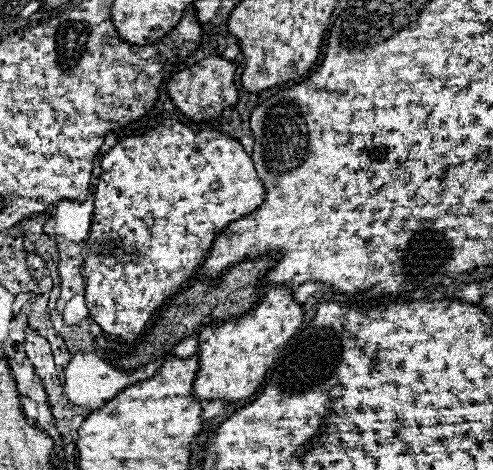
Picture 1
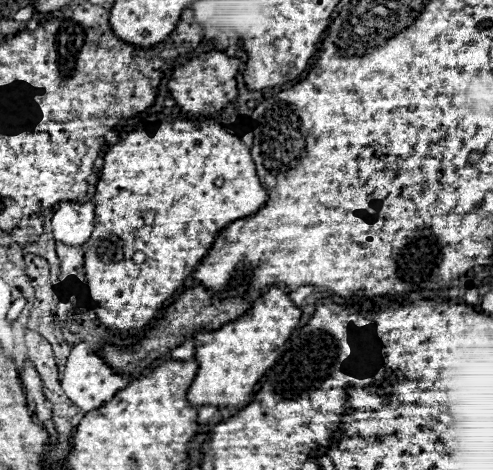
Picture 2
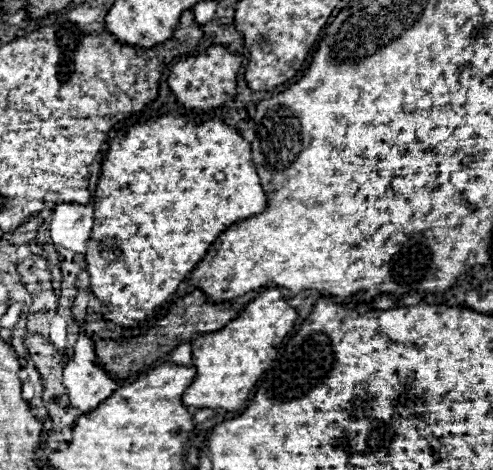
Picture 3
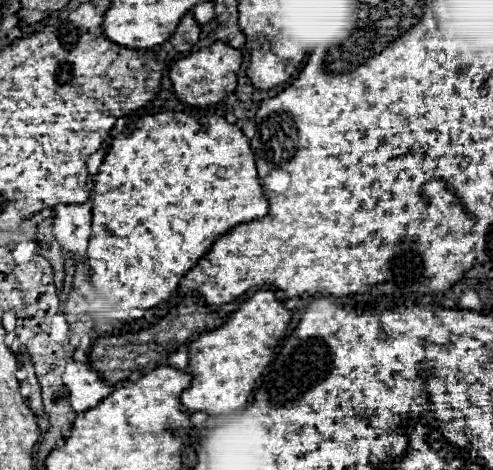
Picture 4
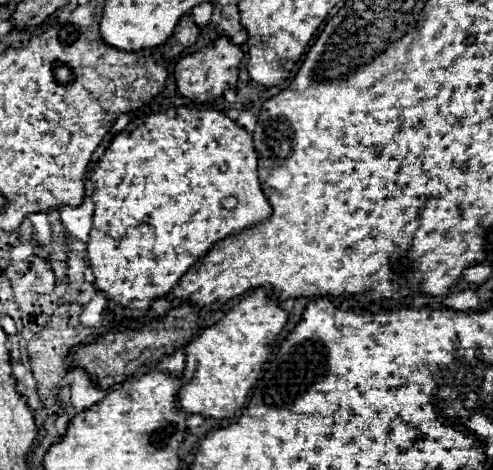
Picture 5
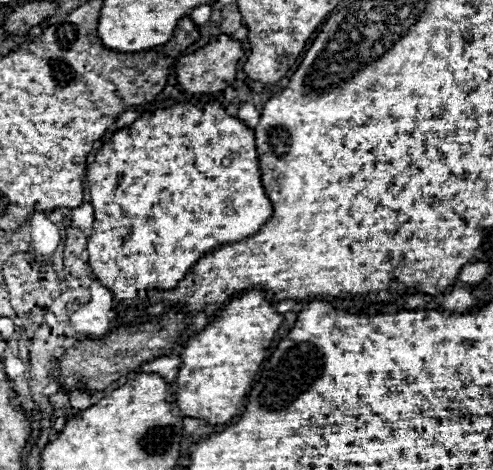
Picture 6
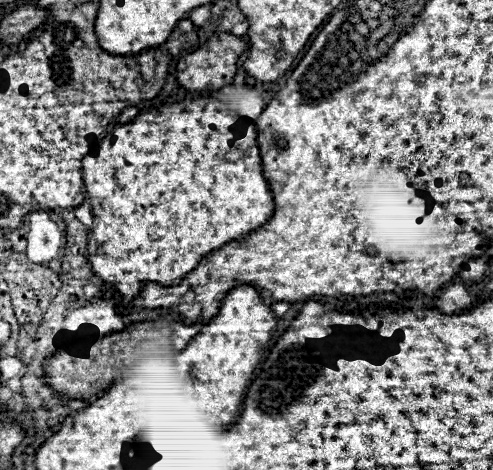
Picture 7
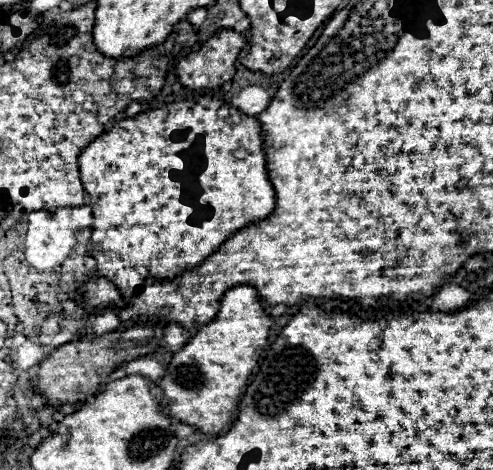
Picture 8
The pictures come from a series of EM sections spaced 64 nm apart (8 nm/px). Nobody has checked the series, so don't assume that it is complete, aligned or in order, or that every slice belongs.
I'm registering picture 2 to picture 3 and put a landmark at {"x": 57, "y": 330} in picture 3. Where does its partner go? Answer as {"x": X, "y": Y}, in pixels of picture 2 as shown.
{"x": 57, "y": 330}

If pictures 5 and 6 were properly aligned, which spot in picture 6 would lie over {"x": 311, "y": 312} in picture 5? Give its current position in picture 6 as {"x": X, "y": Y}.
{"x": 311, "y": 312}

